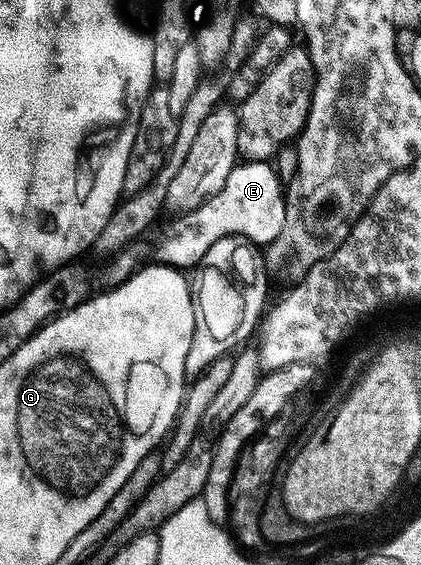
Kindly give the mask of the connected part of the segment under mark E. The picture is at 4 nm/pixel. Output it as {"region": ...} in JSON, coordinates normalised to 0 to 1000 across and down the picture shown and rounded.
{"region":[[[568,287],[551,306],[542,306],[542,320],[532,320],[523,342],[494,349],[466,372],[439,375],[425,386],[432,389],[397,412],[380,437],[382,464],[425,476],[468,474],[485,448],[494,448],[523,419],[544,416],[589,419],[603,430],[634,434],[667,412],[682,372],[675,324],[660,315],[658,301],[639,287]]]}

